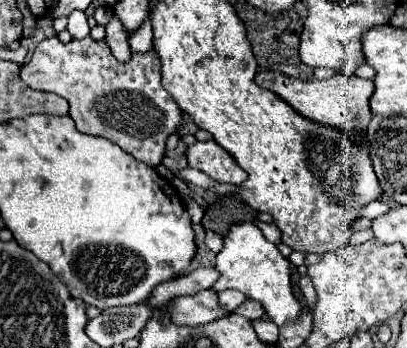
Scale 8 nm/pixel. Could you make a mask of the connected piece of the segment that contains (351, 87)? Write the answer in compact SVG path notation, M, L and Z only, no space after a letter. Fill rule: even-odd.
M263 70L255 76L255 82L261 88L275 92L289 106L293 106L301 116L305 116L317 124L343 130L349 136L351 144L355 144L355 142L367 144L367 126L371 122L369 98L373 96L373 88L375 88L371 80L363 80L357 76L343 76L343 74L335 74L327 80L315 80L315 78L297 80L297 78L289 78L283 74L275 74L271 70Z

